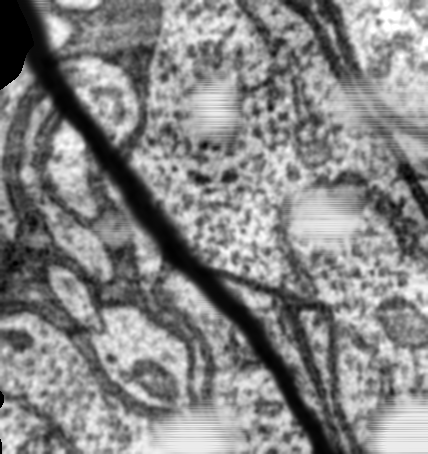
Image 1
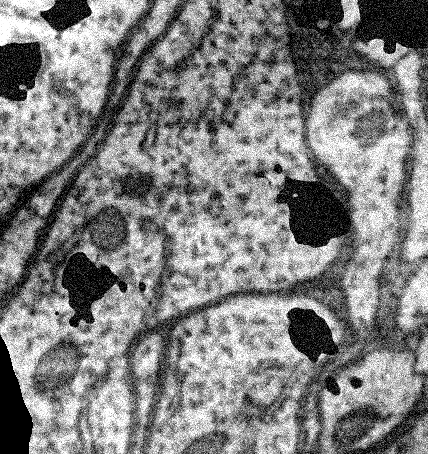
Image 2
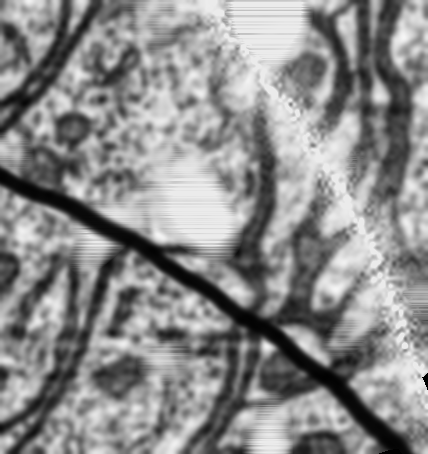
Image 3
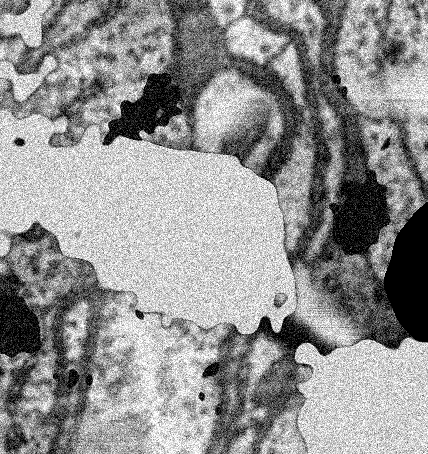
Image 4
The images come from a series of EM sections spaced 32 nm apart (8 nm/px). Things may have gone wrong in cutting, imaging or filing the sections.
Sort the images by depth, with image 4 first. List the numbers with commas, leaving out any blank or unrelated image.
4, 3, 2, 1

